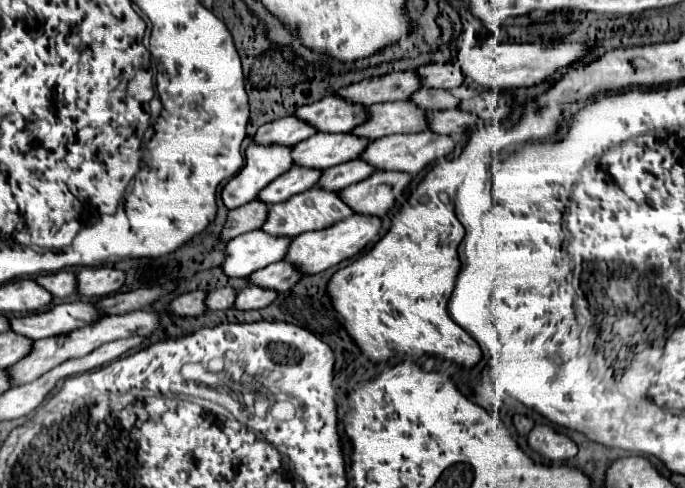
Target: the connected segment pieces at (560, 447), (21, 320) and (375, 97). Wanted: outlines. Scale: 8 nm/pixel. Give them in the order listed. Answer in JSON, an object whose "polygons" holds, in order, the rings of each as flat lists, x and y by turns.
{"polygons":[[[536,425,528,433,528,445,532,451,548,461,568,461,578,453,578,447,572,439,556,433,548,425]],[[76,301,76,303,56,305,44,313,12,317,12,319,8,319,8,323,16,335,24,335,24,337,36,341,36,339,74,331,78,327,94,323,96,319,100,319,100,313,92,303]],[[404,71,404,73,388,73,382,77,364,79,360,83,342,87,340,91,336,91,336,95,342,99,352,99,352,103,370,107,374,103,406,101,420,87,422,85,416,71]]]}

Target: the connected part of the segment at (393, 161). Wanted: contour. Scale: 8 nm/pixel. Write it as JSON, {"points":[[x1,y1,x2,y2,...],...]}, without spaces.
{"points":[[420,131,408,135,388,135,384,139,370,141,368,147,360,153,360,159,372,165,376,171,402,171,402,173,416,175,432,161,452,153,452,149,454,149,454,141,448,135,434,135,430,131]]}

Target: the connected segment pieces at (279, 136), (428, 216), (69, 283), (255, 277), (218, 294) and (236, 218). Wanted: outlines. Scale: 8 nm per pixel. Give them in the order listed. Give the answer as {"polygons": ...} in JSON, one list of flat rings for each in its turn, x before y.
{"polygons":[[[290,115,290,117,276,119,272,123,262,125,256,131,256,135,252,137,252,141,256,145,284,145,284,147,292,147,292,145,312,137,314,133,316,131,308,123,304,123,304,121,300,121,300,119]],[[456,159,436,163,414,187,402,209,392,217,388,233,360,259,338,269,328,283,328,295,332,297,334,309,342,317,344,329,372,363,384,363,398,355,426,355,470,369,482,359,476,339,472,339,472,335,468,335,462,327,456,327,448,315,448,299,452,295,452,287,456,285,456,275,460,273,458,245,464,237,464,227,454,215,454,203,442,203,440,193,448,199,454,199,456,195]],[[58,271,52,275,38,275,36,283,40,283,54,297,68,297,76,293,76,275,72,271]],[[272,263,260,271,254,271,250,277,248,277,248,283,250,285,256,285,256,287,262,287,262,289,272,289,276,293,284,293,288,291,292,285,296,285,300,281,300,273,296,267,292,267,290,263]],[[222,287,222,289,208,293,206,307,212,311,224,311,234,305,234,299,236,299,236,291,232,287]],[[252,201,252,203,246,203,244,207,228,211,228,219,226,219,224,229,220,233,220,239,230,241,242,233,260,229,266,215,268,215,266,205,262,201]]]}

